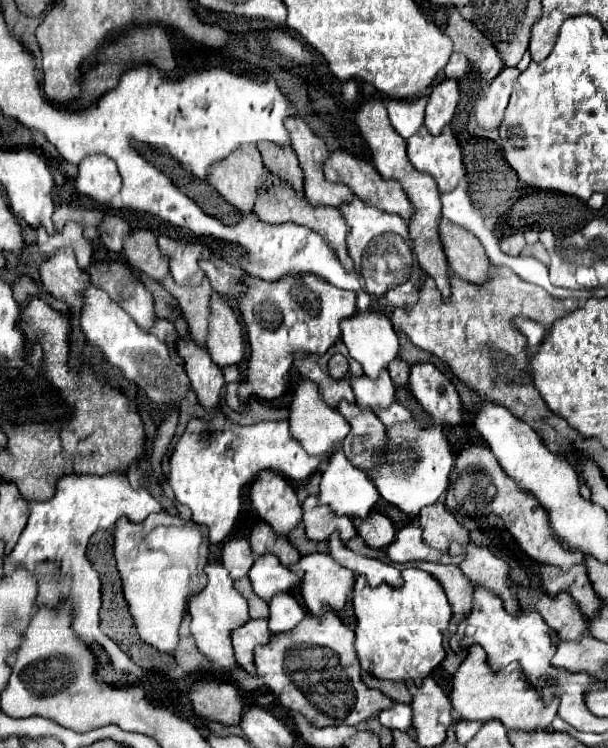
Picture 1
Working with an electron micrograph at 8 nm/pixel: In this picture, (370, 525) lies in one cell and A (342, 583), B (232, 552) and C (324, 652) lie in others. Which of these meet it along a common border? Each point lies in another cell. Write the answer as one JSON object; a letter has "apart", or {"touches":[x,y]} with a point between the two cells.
{"A":"apart","B":"apart","C":"apart"}

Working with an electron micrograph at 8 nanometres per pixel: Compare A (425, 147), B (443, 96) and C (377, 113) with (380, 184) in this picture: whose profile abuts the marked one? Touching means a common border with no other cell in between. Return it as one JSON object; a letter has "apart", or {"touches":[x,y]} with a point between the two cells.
{"A":"apart","B":"apart","C":{"touches":[398,184]}}

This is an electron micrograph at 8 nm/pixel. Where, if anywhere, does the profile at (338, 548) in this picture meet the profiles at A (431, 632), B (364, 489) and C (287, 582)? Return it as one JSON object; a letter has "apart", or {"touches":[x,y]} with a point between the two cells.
{"A":{"touches":[382,583]},"B":"apart","C":"apart"}

